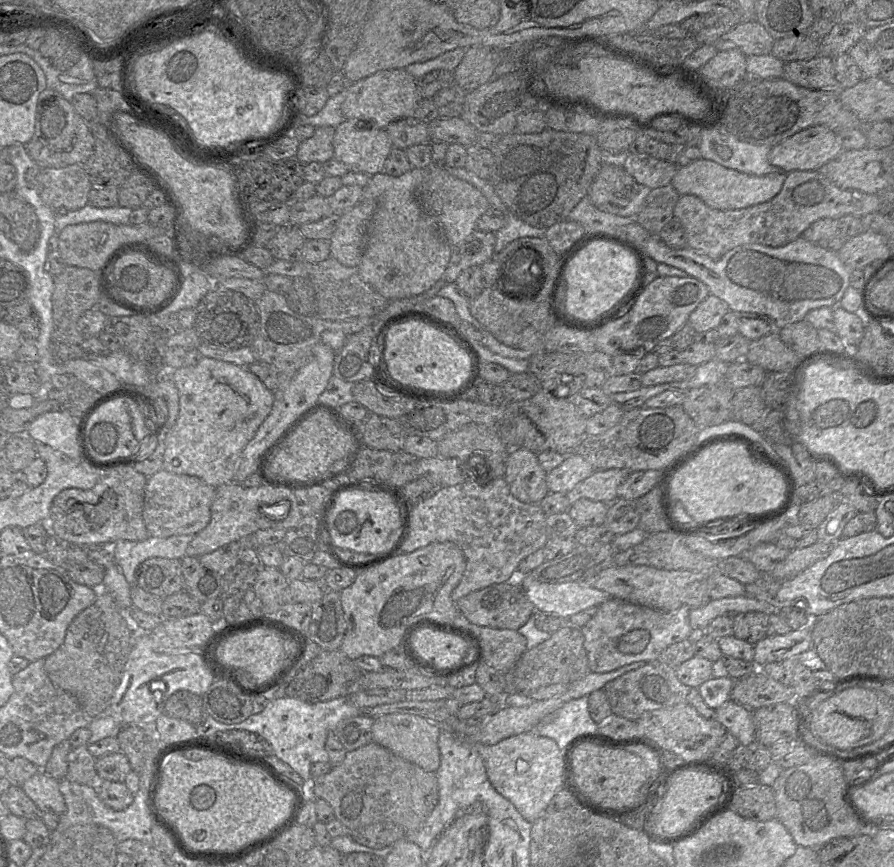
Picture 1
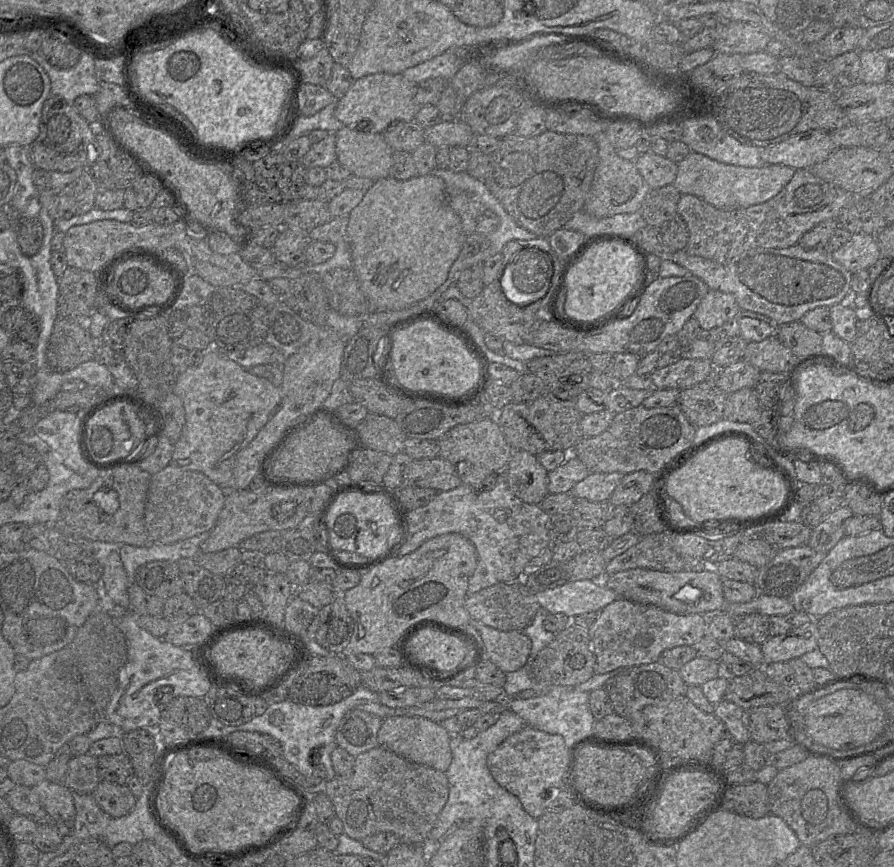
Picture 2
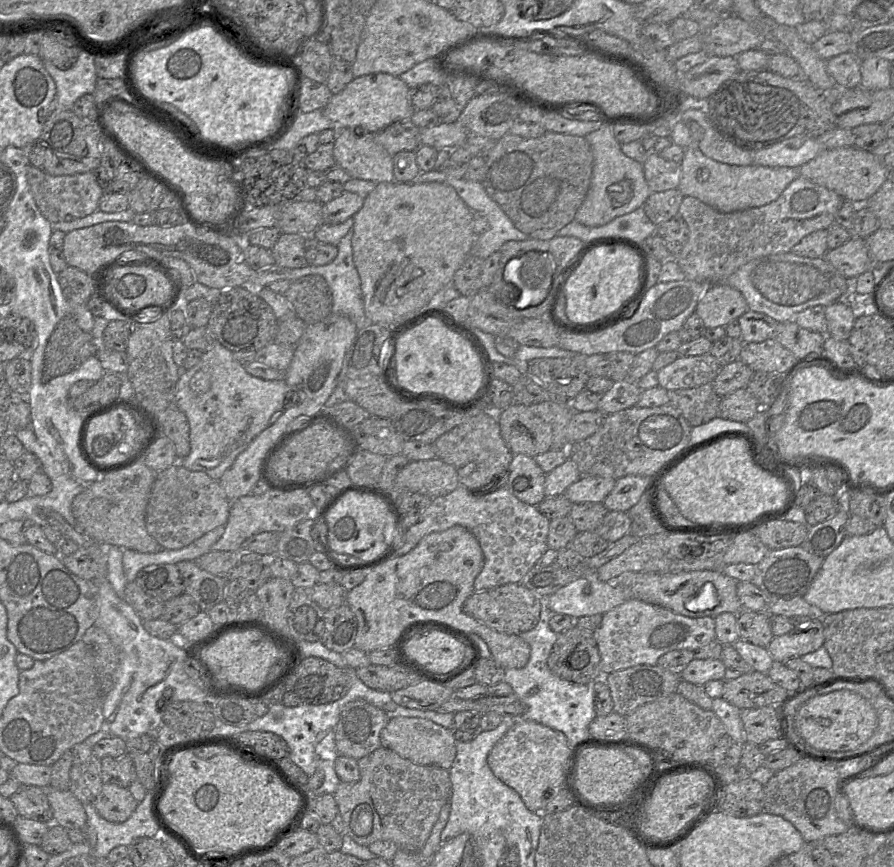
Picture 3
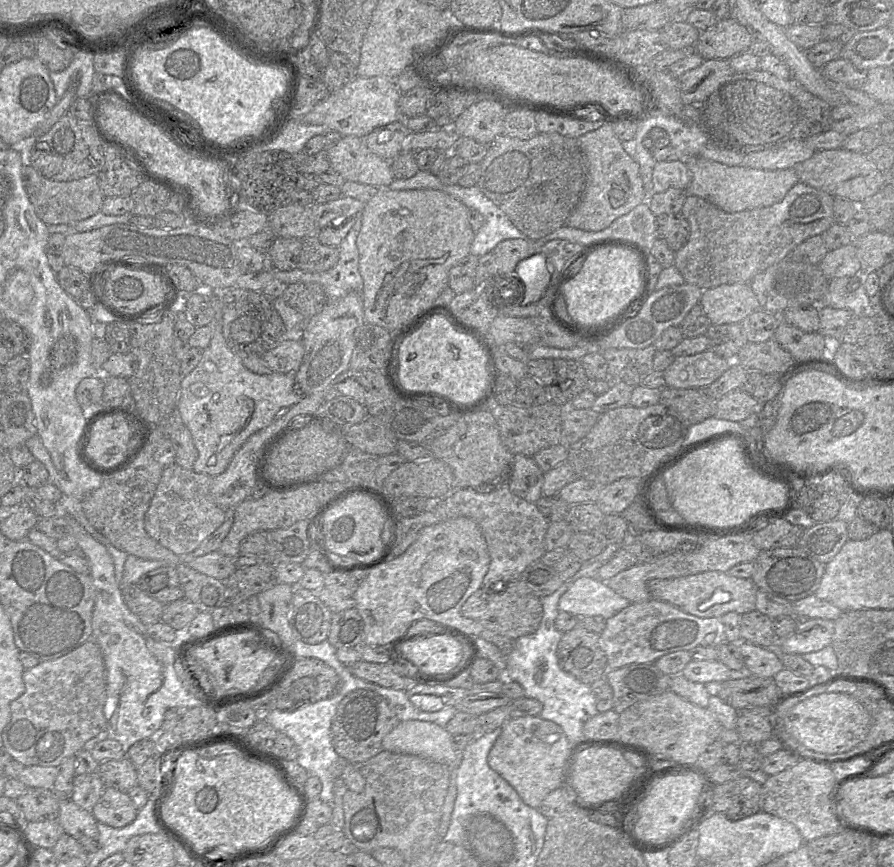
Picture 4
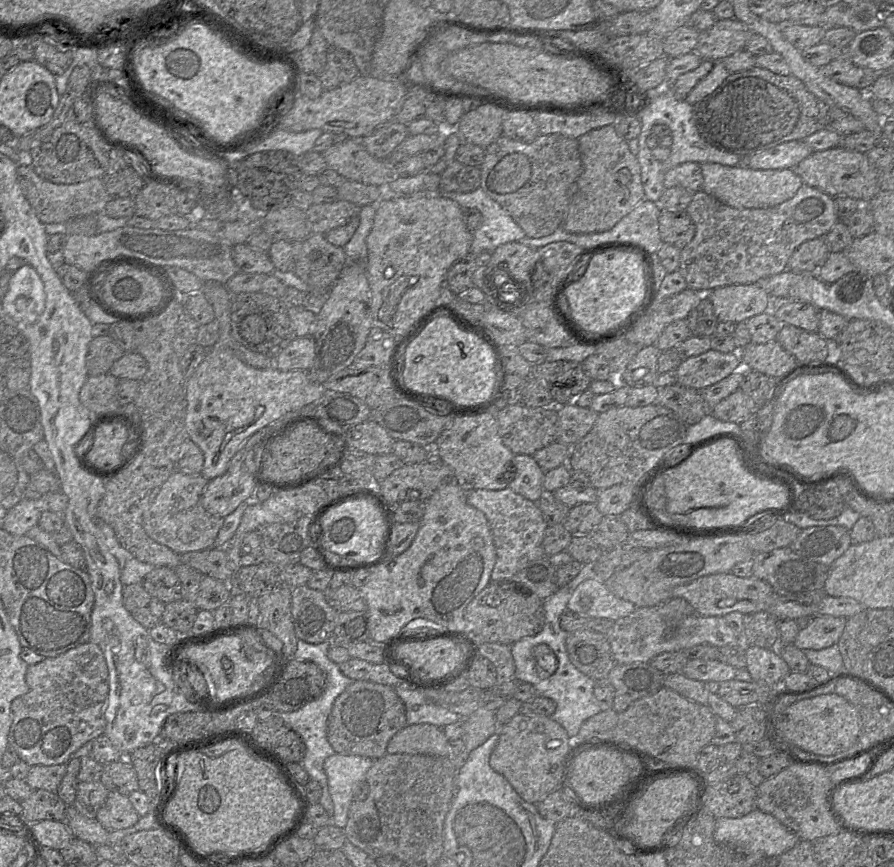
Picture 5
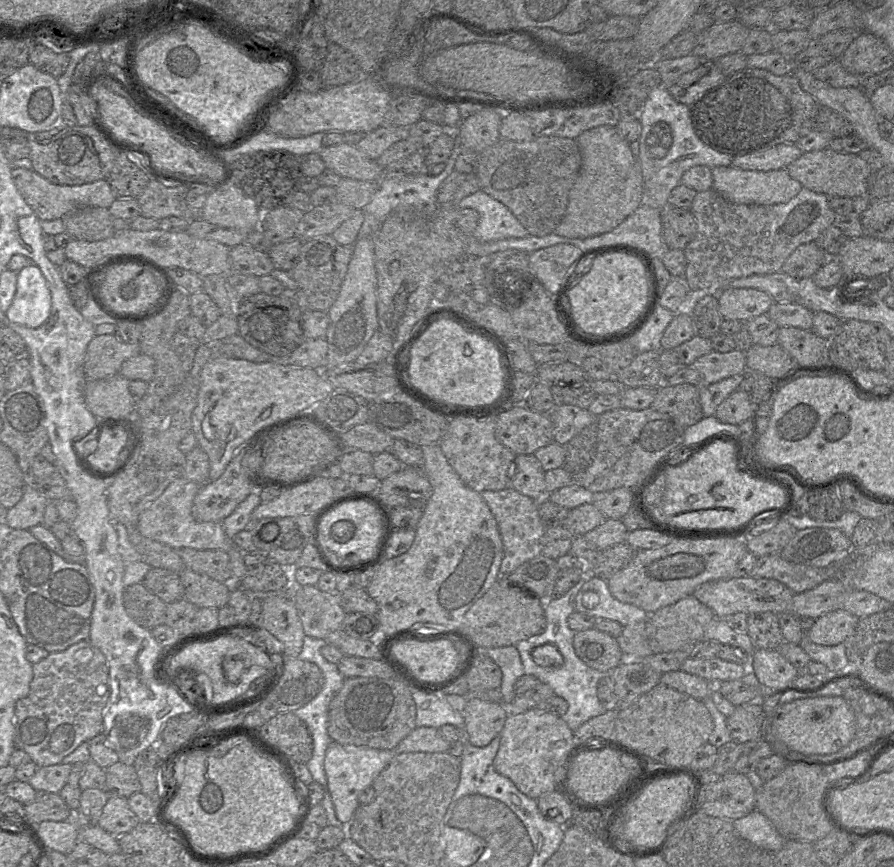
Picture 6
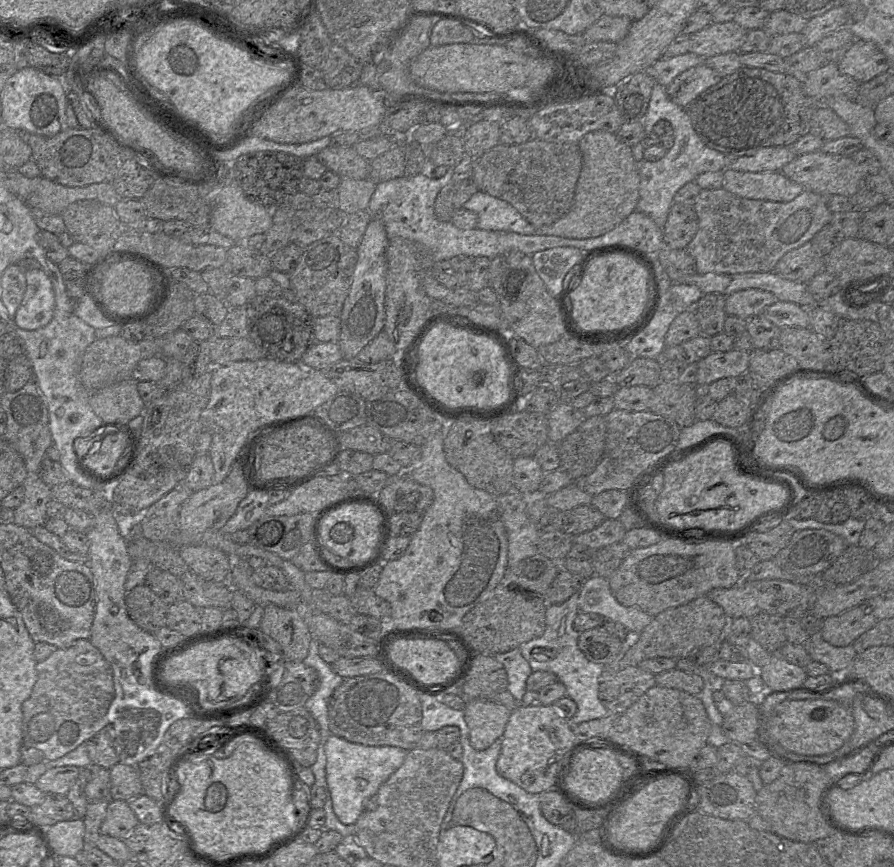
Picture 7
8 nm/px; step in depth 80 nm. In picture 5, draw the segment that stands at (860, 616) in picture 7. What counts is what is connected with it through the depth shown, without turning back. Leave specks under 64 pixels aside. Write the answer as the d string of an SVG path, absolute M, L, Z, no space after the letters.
M815 615L813 621L800 629L793 645L801 650L820 650L838 643L847 618L831 615Z

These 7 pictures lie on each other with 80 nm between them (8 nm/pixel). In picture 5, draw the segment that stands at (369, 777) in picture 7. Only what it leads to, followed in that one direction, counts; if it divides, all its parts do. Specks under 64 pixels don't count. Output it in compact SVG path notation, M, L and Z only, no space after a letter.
M334 753L324 762L328 790L333 802L331 823L343 829L347 823L349 807L353 801L354 786L365 781L373 765L370 758Z

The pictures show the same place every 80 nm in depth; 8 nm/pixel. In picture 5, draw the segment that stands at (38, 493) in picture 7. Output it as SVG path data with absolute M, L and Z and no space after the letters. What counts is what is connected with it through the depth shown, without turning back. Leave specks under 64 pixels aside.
M23 498L7 512L2 528L13 535L26 535L30 529L38 526L43 510L42 500Z

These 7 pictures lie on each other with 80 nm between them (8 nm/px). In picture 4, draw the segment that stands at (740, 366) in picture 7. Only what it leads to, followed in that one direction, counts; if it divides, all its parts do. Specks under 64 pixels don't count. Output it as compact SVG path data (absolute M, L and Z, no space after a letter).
M708 350L677 356L663 371L665 386L679 389L705 389L716 381L733 360L723 358Z

